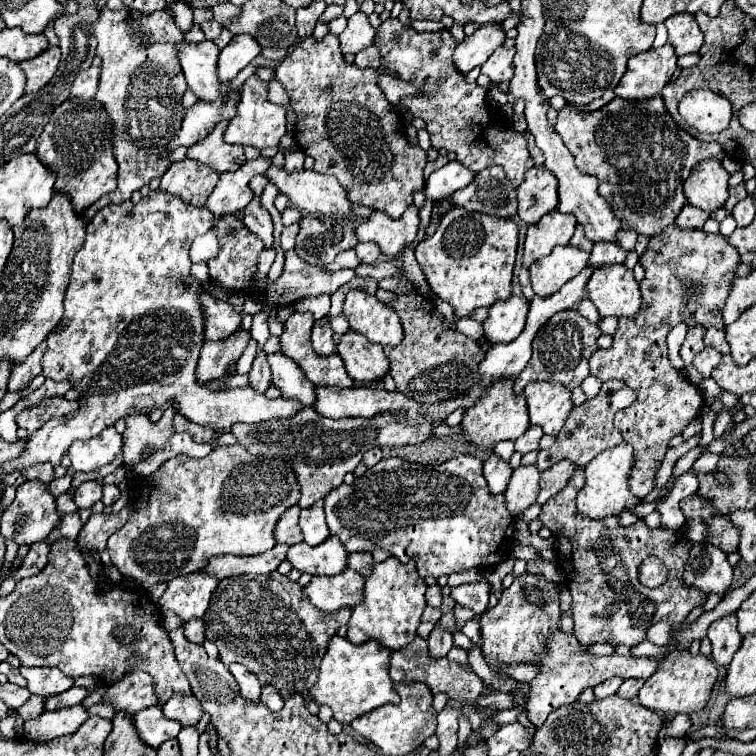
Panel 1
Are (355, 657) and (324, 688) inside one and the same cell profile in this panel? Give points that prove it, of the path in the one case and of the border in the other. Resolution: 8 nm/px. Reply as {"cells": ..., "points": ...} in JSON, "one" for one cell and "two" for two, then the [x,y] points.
{"cells":"one","points":[[348,665],[323,687]]}

